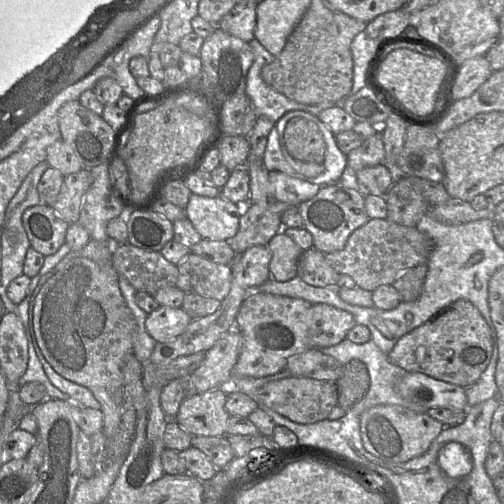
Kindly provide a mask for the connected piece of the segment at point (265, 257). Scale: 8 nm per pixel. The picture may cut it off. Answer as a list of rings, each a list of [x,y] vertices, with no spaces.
[[[255,245],[236,256],[232,267],[234,280],[245,290],[258,287],[271,278],[271,252],[267,245]]]

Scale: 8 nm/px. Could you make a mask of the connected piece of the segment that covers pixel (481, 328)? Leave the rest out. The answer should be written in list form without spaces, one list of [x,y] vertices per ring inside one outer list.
[[[457,300],[429,321],[402,336],[387,354],[394,365],[419,372],[463,388],[474,384],[487,368],[492,355],[489,326],[479,309],[468,300]]]

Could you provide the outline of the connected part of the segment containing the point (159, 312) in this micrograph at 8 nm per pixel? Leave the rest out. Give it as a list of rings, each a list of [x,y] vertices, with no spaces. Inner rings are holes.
[[[159,305],[150,312],[145,327],[150,336],[158,342],[168,342],[184,332],[192,318],[181,308]]]

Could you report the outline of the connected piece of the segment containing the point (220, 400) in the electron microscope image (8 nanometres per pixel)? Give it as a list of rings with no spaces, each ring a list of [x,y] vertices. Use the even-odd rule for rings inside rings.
[[[228,386],[220,387],[221,388],[209,390],[201,394],[187,396],[181,403],[175,419],[170,420],[175,420],[182,428],[184,428],[192,436],[221,437],[227,435],[226,429],[230,415],[225,408],[225,404],[228,395],[226,393],[226,389],[229,389],[229,387]]]

